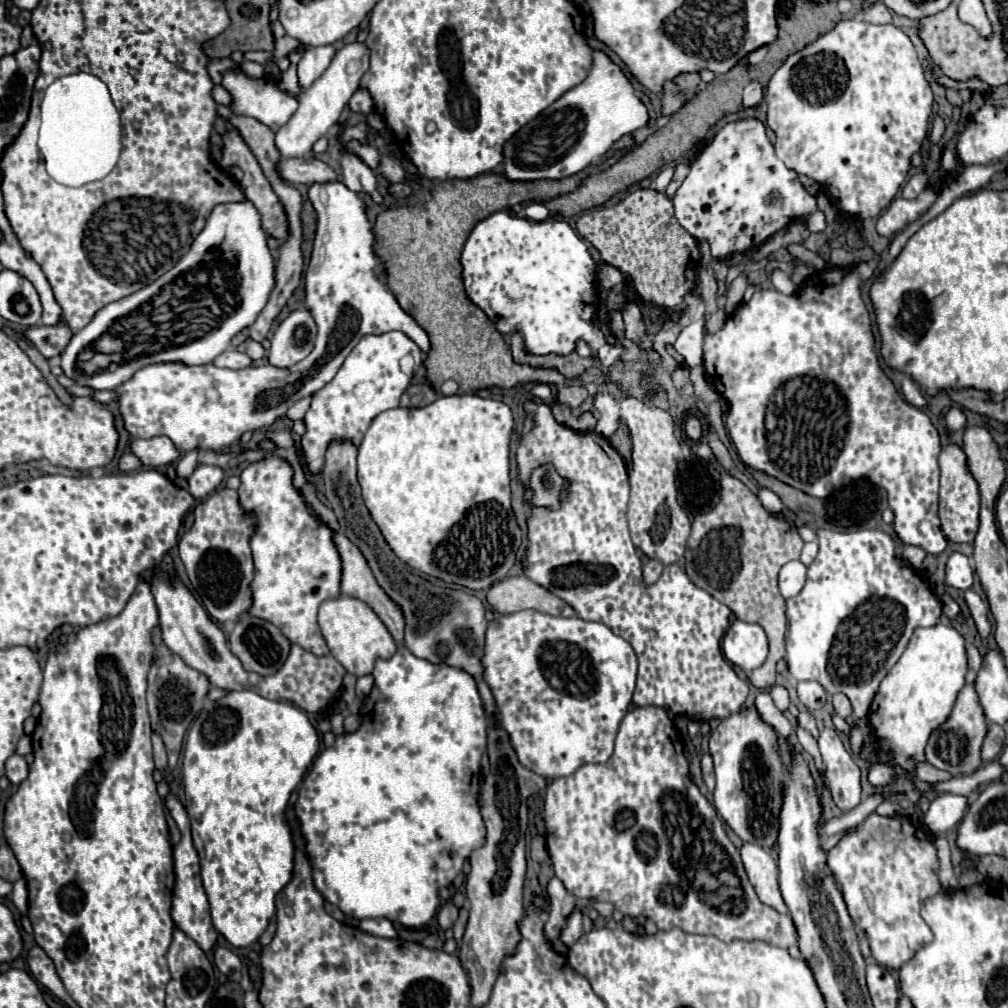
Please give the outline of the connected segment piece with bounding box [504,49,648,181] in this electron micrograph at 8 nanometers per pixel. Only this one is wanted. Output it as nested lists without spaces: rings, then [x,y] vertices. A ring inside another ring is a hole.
[[[594,49],[592,57],[594,65],[588,77],[574,89],[566,91],[506,143],[504,175],[508,179],[534,181],[574,175],[586,169],[594,159],[602,157],[618,139],[646,127],[646,105],[636,95],[636,89],[624,71],[600,49]]]

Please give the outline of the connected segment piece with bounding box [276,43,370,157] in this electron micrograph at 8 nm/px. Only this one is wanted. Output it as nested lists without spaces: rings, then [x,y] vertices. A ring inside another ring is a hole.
[[[348,43],[338,49],[330,67],[314,81],[310,89],[306,89],[298,97],[300,107],[296,109],[292,119],[276,133],[276,147],[280,149],[282,157],[304,157],[312,151],[314,141],[324,137],[330,131],[330,127],[340,119],[342,109],[348,105],[350,97],[358,89],[360,79],[366,73],[368,65],[370,51],[366,51],[366,43]]]

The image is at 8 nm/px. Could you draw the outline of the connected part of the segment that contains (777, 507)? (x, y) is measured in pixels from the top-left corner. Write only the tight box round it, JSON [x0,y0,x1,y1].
[758,487,782,513]

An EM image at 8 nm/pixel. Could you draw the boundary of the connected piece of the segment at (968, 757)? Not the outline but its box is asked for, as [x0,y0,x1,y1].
[926,685,988,775]

